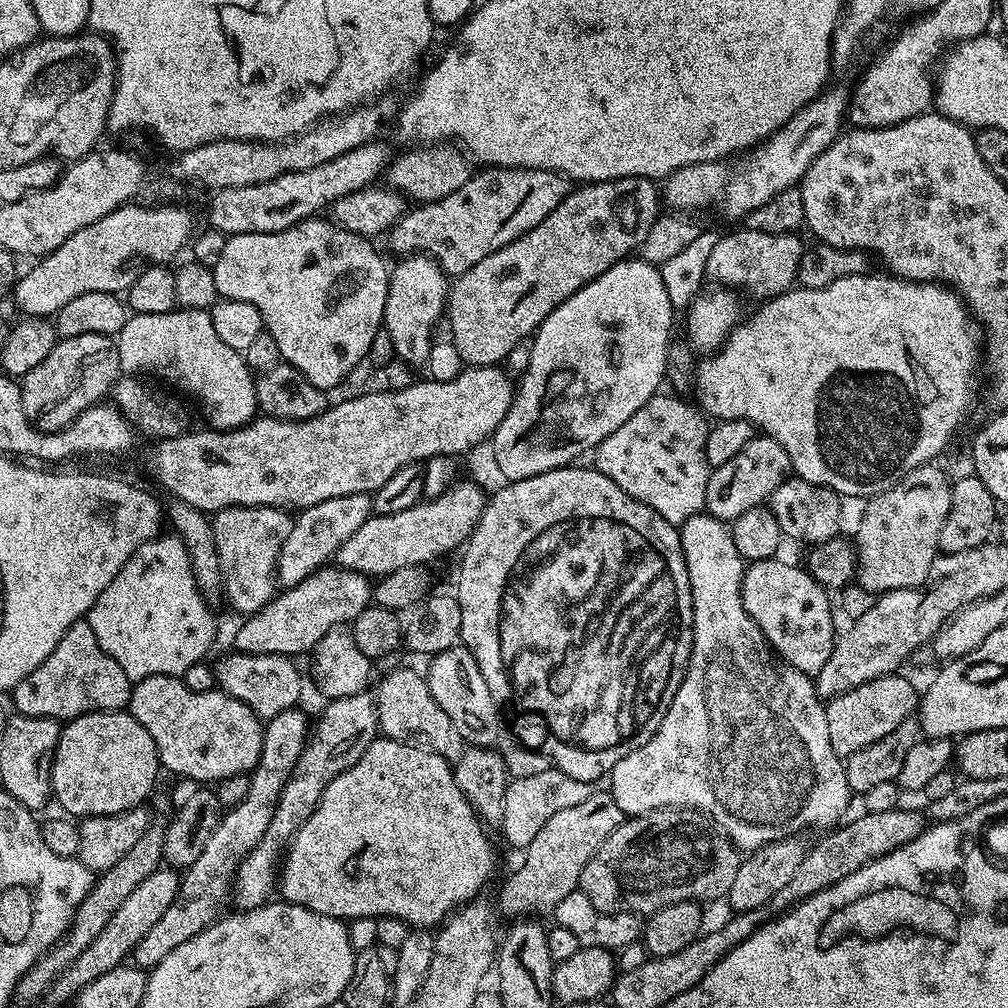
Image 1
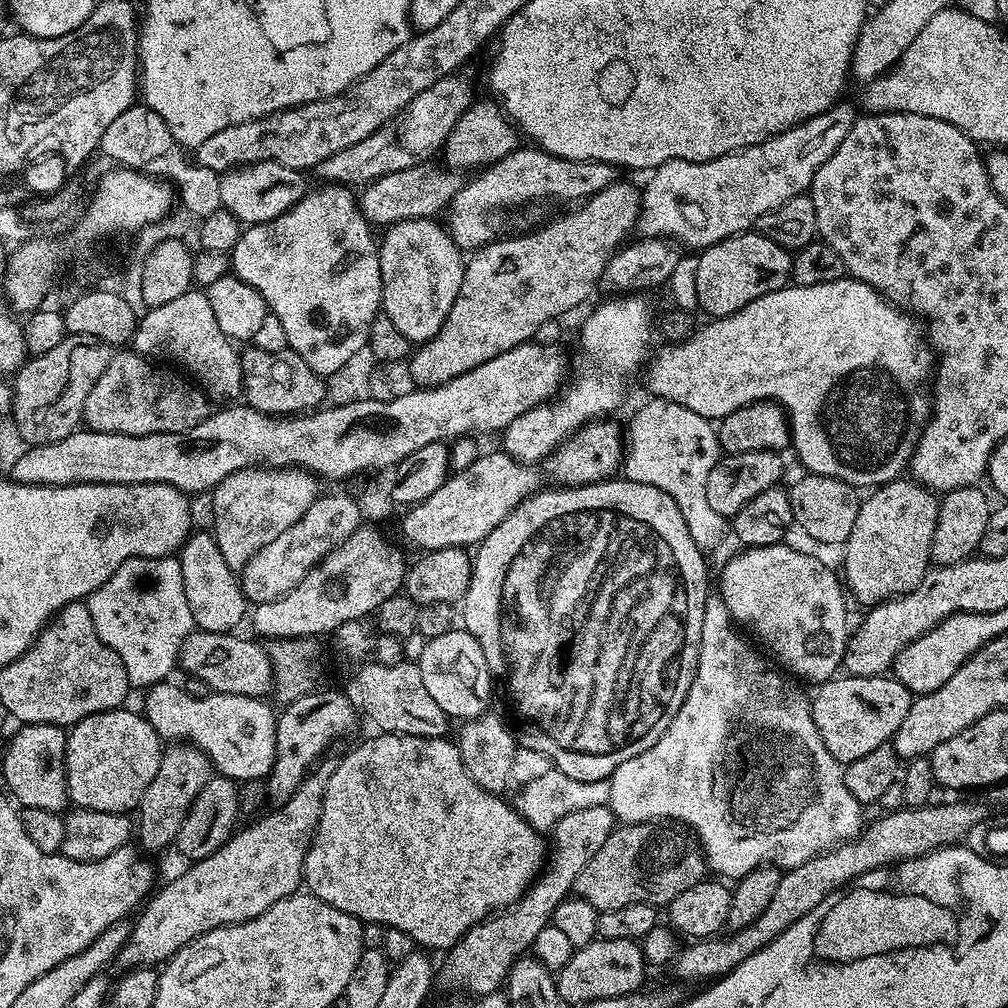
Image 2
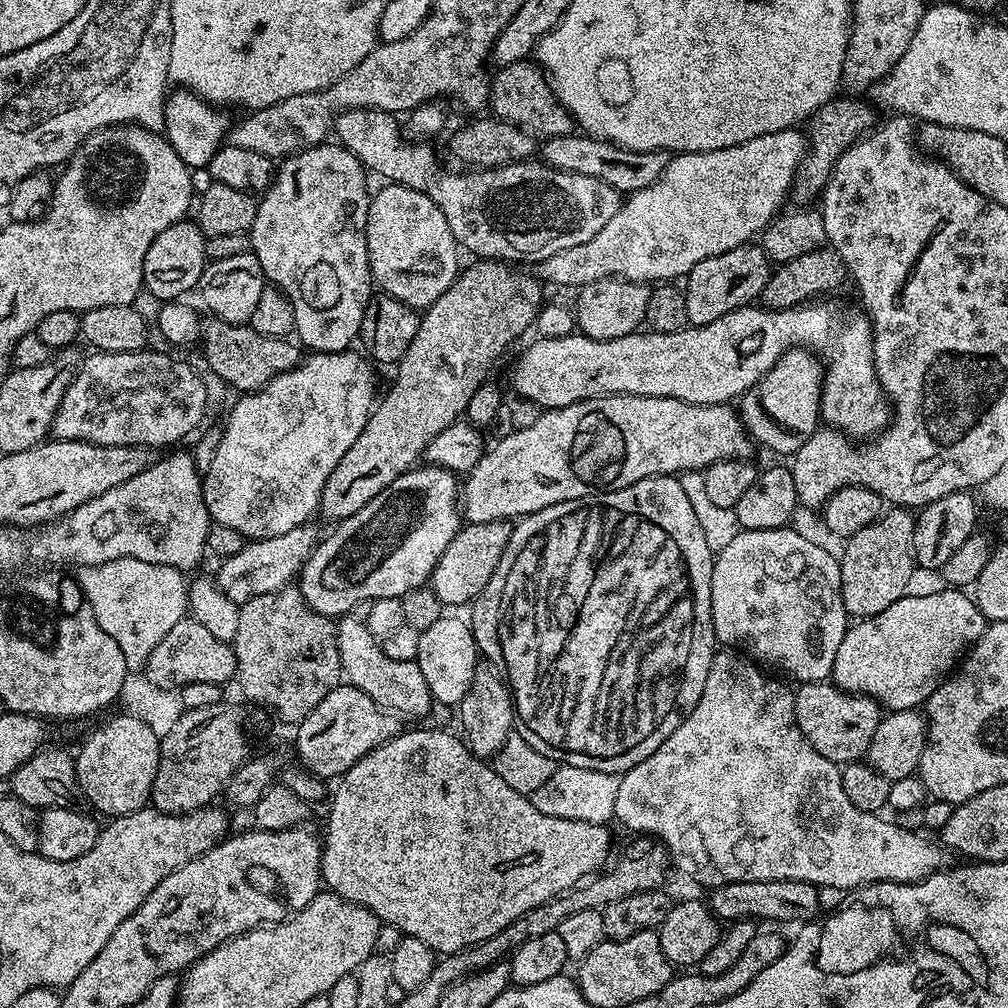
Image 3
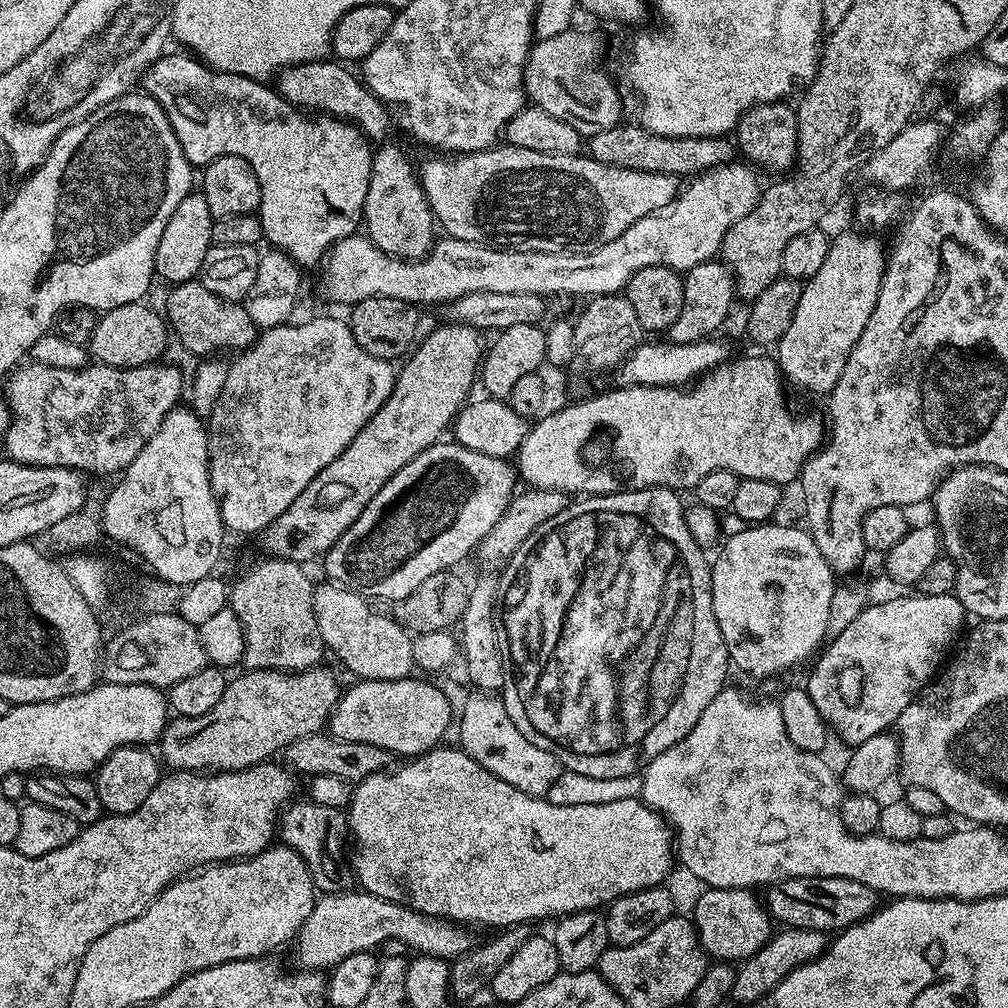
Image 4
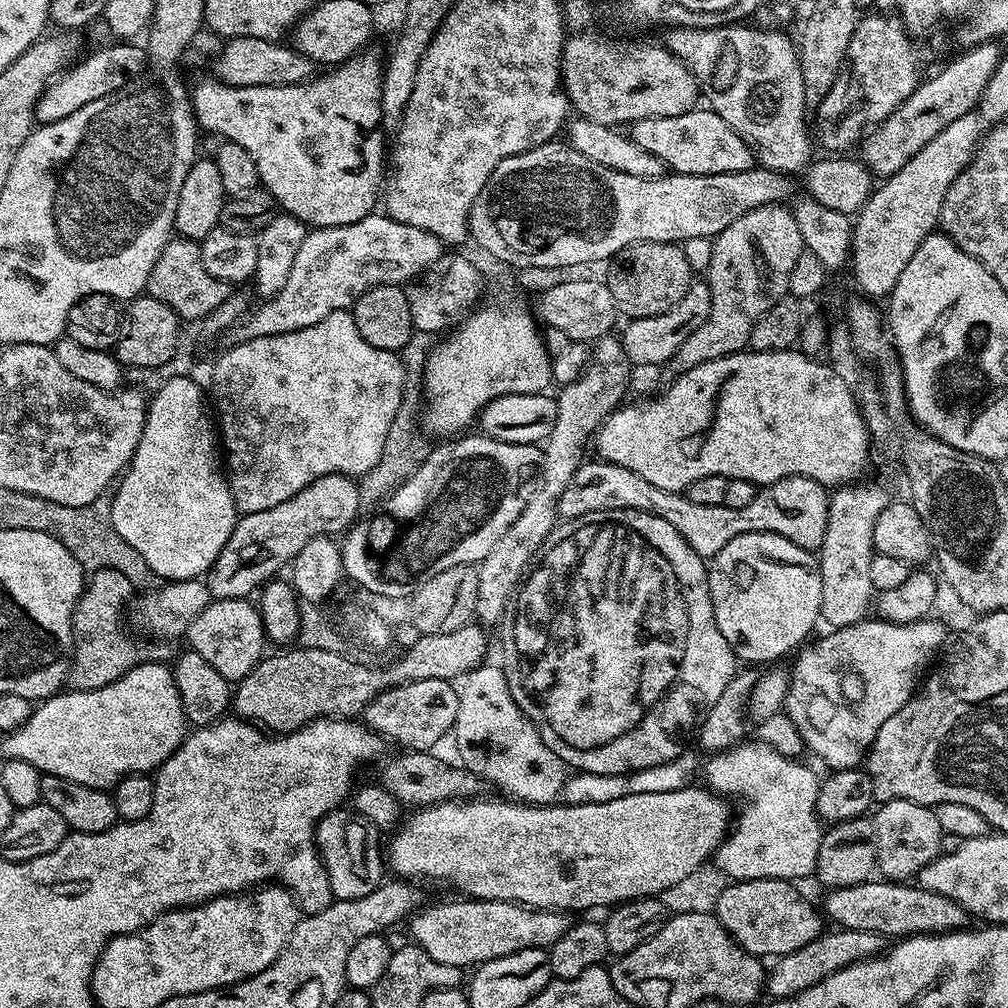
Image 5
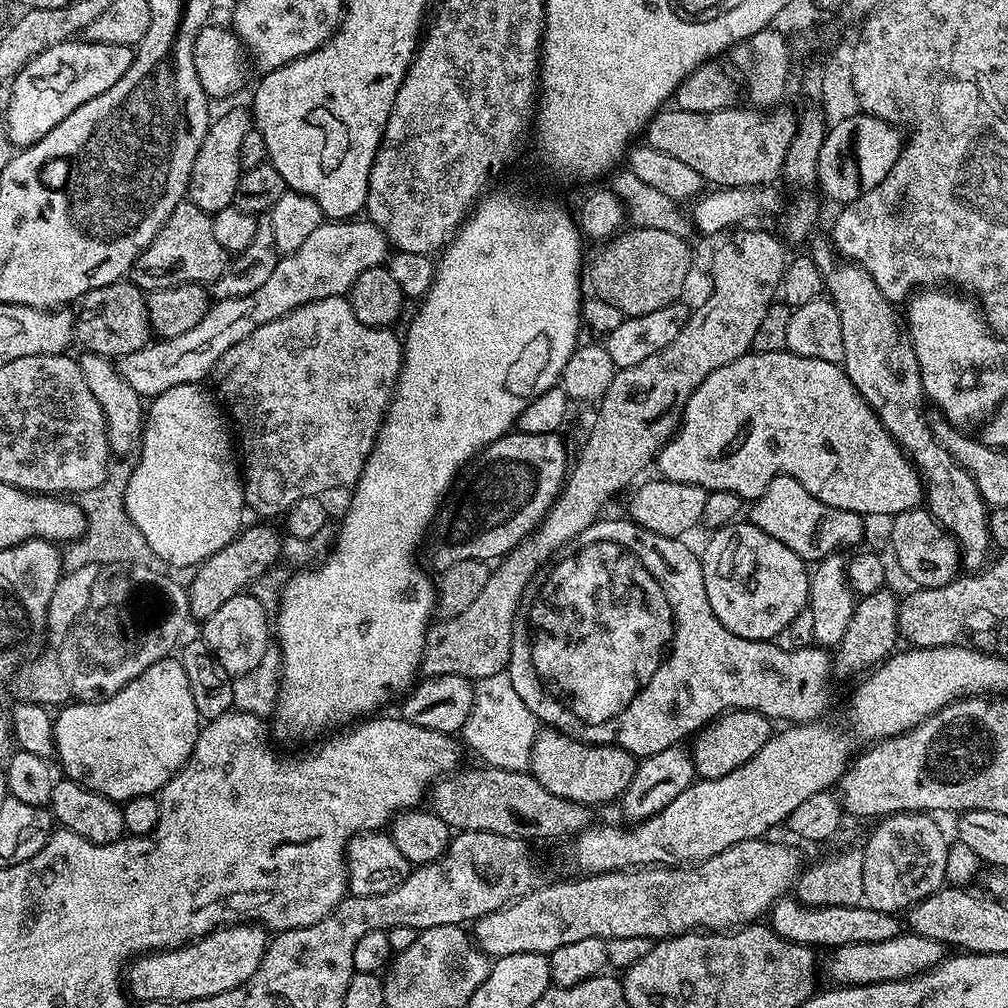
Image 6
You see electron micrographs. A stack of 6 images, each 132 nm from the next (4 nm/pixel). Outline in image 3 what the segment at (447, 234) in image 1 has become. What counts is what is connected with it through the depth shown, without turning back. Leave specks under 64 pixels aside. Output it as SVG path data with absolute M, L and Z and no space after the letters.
M587 134L571 136L550 136L543 141L543 163L552 168L586 174L590 178L598 178L606 182L615 192L631 194L650 186L666 170L670 159L667 152L635 152L622 146L612 144L609 140L598 140Z

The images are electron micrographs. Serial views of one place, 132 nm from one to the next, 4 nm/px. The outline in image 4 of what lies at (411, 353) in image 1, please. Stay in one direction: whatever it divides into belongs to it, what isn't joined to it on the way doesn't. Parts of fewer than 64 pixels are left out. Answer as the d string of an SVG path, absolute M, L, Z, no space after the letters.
M381 143L372 154L362 228L378 250L399 260L422 260L434 243L432 208L422 190L414 164L412 168L411 160L398 145L388 143Z

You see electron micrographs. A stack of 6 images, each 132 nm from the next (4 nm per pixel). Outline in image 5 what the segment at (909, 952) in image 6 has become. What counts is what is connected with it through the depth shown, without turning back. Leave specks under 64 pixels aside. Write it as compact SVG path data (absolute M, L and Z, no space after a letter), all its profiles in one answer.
M837 927L836 932L825 930L820 933L814 942L806 942L806 946L794 950L794 954L786 954L771 965L766 976L766 992L772 1000L784 1000L788 996L798 994L818 982L822 978L830 978L838 970L842 970L851 964L857 964L859 960L869 960L871 956L879 956L885 951L886 938L882 934L874 934L870 930L850 930Z

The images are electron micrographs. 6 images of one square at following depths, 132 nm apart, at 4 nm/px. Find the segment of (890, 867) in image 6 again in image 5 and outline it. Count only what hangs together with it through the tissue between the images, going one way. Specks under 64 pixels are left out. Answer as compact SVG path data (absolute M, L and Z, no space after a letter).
M892 799L883 801L875 812L871 821L875 832L876 864L883 879L890 882L909 881L941 855L944 835L935 809L929 805L910 802L908 799Z

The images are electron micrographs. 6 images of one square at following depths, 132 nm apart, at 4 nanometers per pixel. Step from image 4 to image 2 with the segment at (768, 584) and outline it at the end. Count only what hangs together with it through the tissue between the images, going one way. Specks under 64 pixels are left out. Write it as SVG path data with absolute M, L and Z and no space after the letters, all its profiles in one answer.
M788 542L744 548L721 570L718 596L733 621L741 629L749 628L772 651L771 659L776 659L775 663L781 669L789 668L794 675L804 680L823 682L833 679L841 671L844 650L850 637L848 608L844 605L846 592L841 577L837 573L836 576L818 557L807 556L791 548Z

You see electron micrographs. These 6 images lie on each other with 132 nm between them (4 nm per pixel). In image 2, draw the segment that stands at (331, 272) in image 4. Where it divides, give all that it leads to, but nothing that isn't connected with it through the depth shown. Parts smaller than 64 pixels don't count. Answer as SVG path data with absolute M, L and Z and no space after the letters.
M844 102L837 103L830 110L782 134L743 148L740 152L731 152L722 158L697 164L685 160L667 160L649 175L652 177L649 178L648 185L643 185L638 219L639 235L644 238L667 238L677 245L685 244L688 250L703 250L726 238L749 231L756 220L762 218L762 214L778 210L778 206L790 202L790 198L805 195L811 189L818 166L822 166L822 162L826 162L826 158L838 150L838 142L850 134L850 126L858 118L857 109L853 108L847 108Z

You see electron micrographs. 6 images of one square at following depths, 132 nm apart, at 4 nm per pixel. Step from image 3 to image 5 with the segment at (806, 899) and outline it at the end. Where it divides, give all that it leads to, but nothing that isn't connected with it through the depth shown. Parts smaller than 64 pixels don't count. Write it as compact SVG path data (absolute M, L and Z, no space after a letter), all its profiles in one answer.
M869 878L861 884L833 888L823 893L822 912L833 925L850 930L870 930L885 938L907 938L921 934L939 934L969 927L970 915L961 904L934 894L912 882L889 882Z

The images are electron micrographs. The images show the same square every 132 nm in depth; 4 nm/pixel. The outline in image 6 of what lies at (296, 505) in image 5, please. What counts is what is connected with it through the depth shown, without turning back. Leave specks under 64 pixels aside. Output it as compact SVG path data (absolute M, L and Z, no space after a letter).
M256 523L260 524L254 525L253 528L245 527L222 551L216 552L209 560L204 560L191 573L191 575L193 574L192 581L187 581L186 591L188 593L188 615L193 621L203 622L208 620L210 614L215 614L224 603L230 602L230 598L241 595L263 572L276 567L282 556L282 536L279 536L274 529L267 528L264 525L267 523Z

